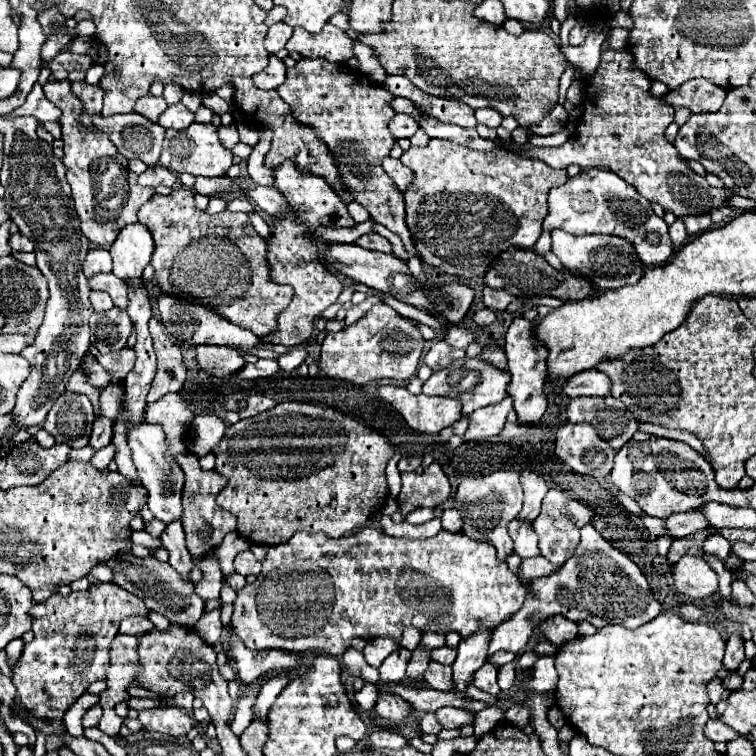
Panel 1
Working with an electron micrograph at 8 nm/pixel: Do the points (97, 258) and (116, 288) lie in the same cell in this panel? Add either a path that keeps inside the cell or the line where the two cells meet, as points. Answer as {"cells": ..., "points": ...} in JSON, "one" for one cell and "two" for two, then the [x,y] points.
{"cells":"two","points":[[89,280],[92,279],[93,276],[102,273],[112,273]]}

